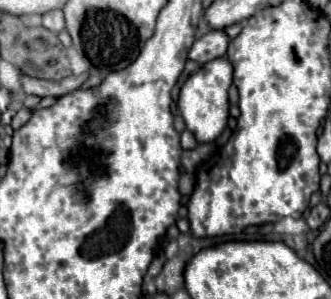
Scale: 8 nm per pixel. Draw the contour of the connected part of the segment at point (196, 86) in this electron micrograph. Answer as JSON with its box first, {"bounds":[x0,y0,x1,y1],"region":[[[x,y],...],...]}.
{"bounds":[177,57,233,143],"region":[[[221,57],[221,59],[213,59],[213,61],[205,63],[195,75],[191,75],[183,83],[177,105],[179,105],[179,111],[183,115],[187,129],[195,135],[197,143],[215,141],[227,127],[227,119],[229,119],[227,91],[229,91],[231,81],[233,81],[233,67],[231,67],[229,59]]]}

